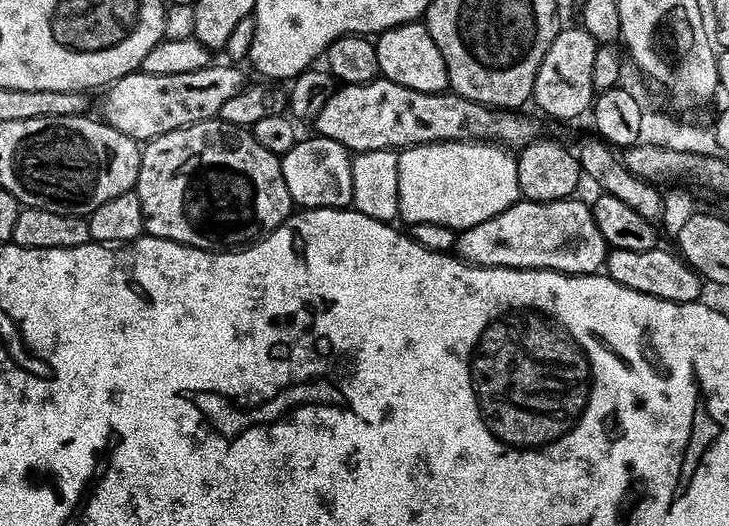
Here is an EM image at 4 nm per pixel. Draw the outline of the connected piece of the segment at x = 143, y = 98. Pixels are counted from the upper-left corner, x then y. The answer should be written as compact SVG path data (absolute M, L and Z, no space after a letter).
M213 62L202 70L193 70L190 74L146 74L139 70L126 74L115 80L113 84L107 85L103 93L105 96L102 119L114 130L126 134L137 142L147 142L170 130L189 128L191 124L197 124L203 120L215 120L219 117L222 105L246 87L246 79L244 80L243 74L236 69L239 67L228 62L223 63Z

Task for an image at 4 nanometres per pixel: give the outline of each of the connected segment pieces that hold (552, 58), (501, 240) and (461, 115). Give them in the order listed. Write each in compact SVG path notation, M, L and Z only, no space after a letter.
M583 26L575 27L561 27L557 31L554 42L550 42L550 50L546 50L546 58L542 58L542 66L538 66L538 74L534 78L534 104L556 120L572 120L583 112L585 115L597 95L594 86L594 54L598 41Z
M523 198L514 206L478 222L478 226L459 229L455 255L468 264L479 268L544 268L548 272L565 272L568 276L590 276L599 273L608 257L609 244L602 236L593 209L584 205L580 198L555 200L554 202L534 202Z
M377 78L365 84L337 87L330 102L326 102L316 116L314 127L319 135L338 142L352 154L387 148L403 150L417 144L443 144L445 140L483 140L519 150L541 135L539 126L530 117L520 115L524 114L487 108L451 90L410 90L410 86L398 86L398 82Z

